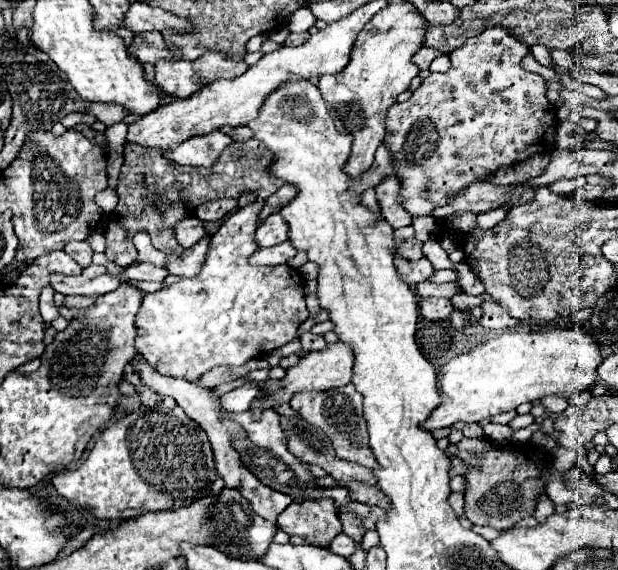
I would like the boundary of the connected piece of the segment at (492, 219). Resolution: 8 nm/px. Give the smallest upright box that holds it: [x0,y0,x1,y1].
[477,207,508,229]

